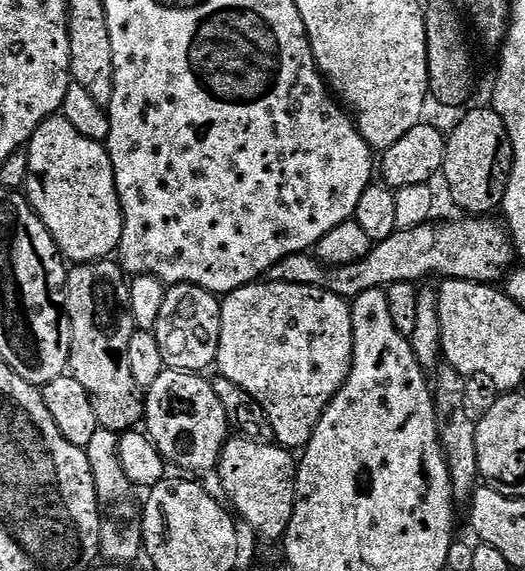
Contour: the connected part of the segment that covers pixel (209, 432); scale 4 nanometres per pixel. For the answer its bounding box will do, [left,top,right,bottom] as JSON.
[145,368,229,475]

